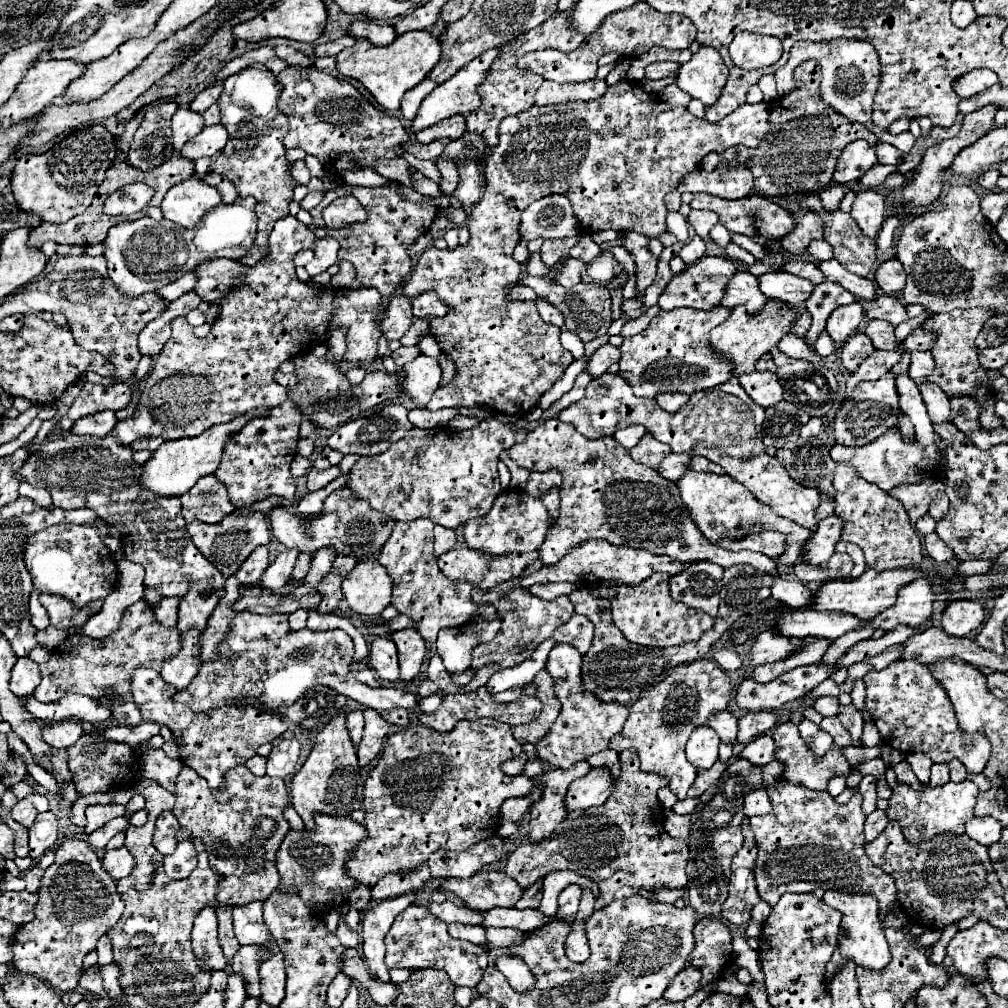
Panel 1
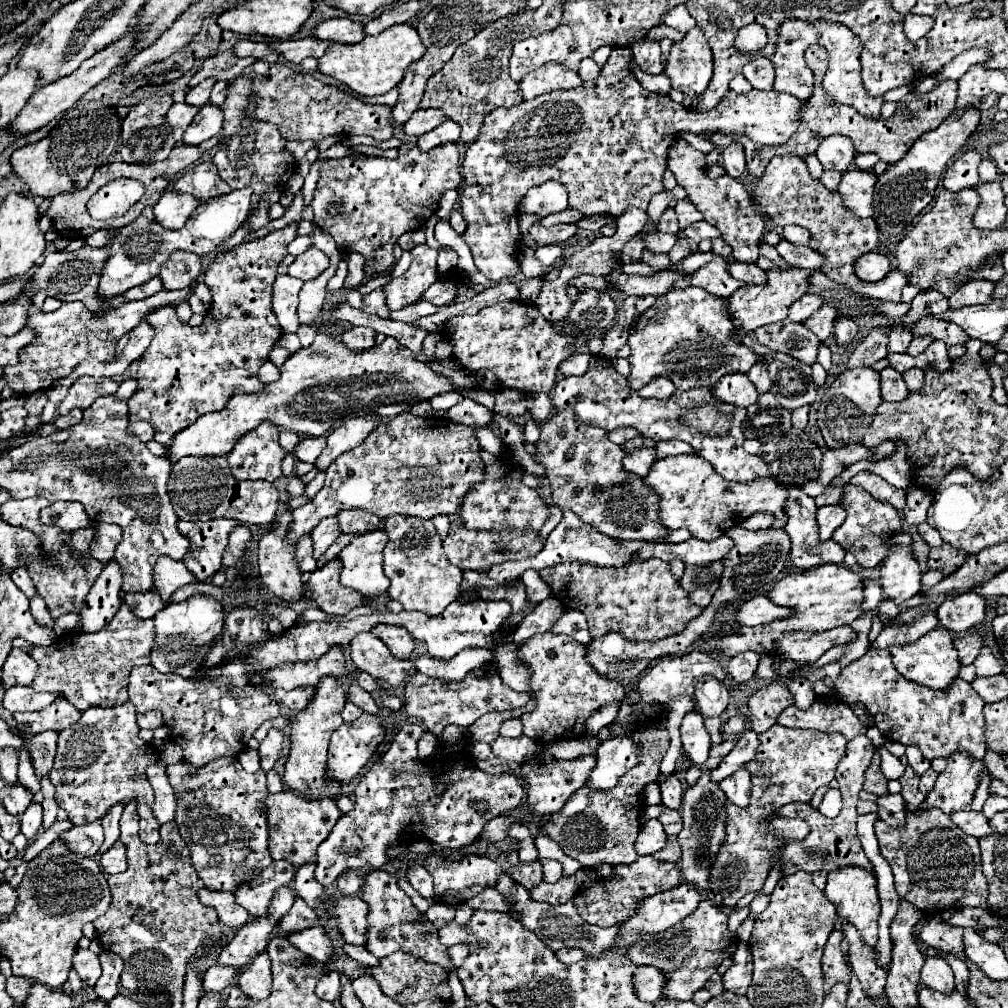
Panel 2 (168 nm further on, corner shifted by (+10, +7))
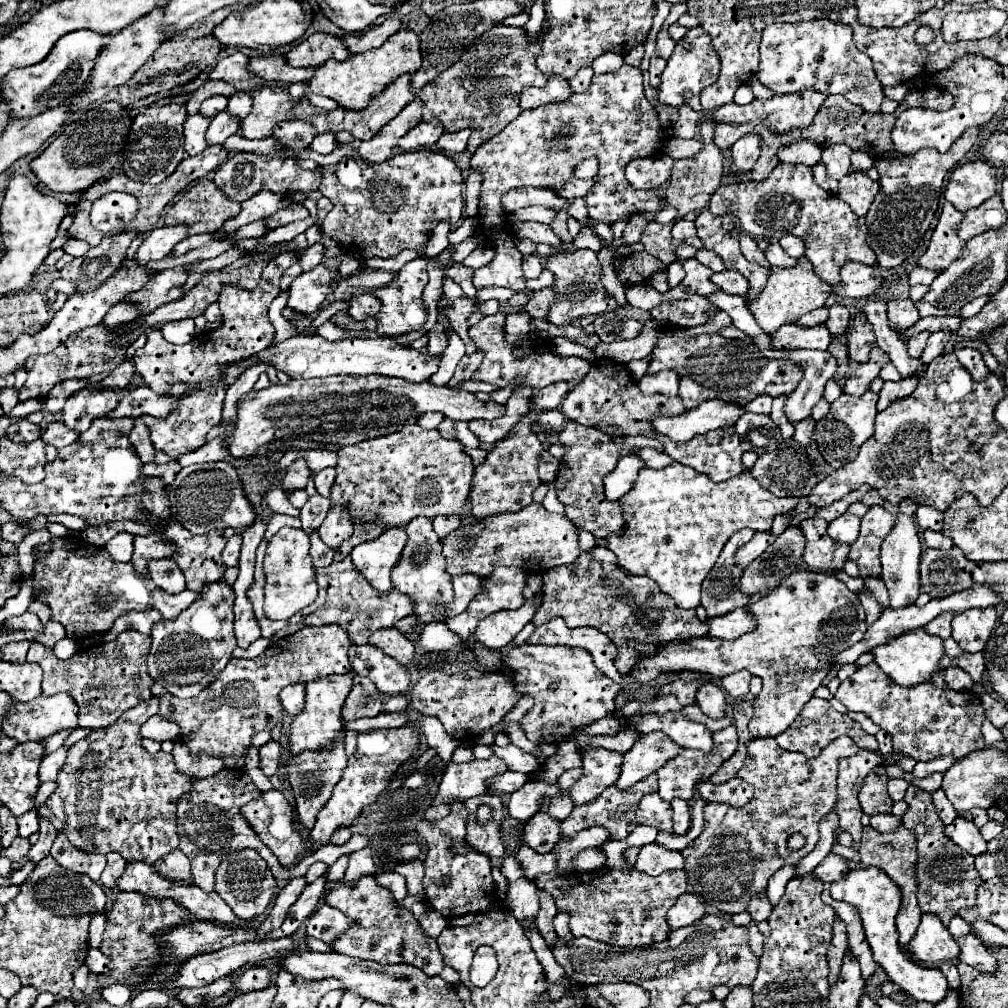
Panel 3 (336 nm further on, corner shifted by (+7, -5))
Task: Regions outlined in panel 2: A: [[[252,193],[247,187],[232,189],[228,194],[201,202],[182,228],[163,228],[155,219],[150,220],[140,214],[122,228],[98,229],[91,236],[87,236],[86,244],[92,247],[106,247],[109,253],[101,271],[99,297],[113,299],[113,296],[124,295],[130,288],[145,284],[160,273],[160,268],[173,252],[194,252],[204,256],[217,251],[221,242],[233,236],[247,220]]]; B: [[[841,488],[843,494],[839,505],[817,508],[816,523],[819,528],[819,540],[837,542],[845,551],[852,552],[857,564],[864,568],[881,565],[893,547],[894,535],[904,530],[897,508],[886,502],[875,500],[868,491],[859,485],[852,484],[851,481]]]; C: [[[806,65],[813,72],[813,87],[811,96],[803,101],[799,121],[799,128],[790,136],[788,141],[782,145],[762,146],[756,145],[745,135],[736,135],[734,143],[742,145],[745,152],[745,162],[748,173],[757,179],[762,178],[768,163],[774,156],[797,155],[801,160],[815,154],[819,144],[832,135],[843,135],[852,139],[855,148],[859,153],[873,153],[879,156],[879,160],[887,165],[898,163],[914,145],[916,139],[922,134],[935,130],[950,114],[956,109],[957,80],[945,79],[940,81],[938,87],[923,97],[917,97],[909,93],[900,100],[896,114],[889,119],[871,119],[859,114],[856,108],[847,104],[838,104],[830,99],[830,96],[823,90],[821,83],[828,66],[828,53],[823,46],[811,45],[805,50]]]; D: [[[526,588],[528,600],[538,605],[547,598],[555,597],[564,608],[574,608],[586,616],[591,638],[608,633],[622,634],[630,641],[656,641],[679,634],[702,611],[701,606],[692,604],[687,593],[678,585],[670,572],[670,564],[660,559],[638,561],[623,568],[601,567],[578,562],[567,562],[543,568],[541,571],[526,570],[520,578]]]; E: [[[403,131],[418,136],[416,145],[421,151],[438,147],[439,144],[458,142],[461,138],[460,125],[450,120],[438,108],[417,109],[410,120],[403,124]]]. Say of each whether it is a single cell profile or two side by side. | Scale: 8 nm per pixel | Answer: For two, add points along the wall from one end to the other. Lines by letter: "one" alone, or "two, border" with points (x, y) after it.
A: one
B: two, border (838, 505), (845, 512), (845, 518), (833, 531), (830, 539)
C: one
D: two, border (539, 571), (539, 575), (551, 588), (553, 596)
E: two, border (449, 119), (445, 119), (418, 137)

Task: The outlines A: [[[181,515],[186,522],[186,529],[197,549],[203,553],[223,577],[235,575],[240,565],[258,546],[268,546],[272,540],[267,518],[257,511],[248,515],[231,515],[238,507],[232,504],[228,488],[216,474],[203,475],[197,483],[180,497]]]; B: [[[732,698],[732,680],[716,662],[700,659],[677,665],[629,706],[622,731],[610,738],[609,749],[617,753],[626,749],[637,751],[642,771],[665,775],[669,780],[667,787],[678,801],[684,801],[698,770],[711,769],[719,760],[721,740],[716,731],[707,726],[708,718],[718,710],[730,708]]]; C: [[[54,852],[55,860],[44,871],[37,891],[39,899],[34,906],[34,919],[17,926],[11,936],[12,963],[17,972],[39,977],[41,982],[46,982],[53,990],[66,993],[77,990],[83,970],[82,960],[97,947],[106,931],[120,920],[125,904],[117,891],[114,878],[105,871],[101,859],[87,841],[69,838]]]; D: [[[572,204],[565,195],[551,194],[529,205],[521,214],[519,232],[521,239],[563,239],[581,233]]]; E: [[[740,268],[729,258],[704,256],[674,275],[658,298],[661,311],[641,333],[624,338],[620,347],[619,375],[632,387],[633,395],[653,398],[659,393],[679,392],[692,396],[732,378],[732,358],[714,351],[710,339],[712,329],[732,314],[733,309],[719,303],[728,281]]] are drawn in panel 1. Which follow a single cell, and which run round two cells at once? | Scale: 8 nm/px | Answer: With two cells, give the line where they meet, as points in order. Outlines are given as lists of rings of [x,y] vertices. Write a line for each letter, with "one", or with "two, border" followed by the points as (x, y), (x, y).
A: two, border (230, 515), (213, 523), (193, 520), (187, 522)
B: two, border (706, 725), (698, 726), (691, 733), (684, 748), (685, 756), (698, 769)
C: one
D: one
E: two, border (718, 305), (716, 304), (708, 310), (691, 307), (661, 310)

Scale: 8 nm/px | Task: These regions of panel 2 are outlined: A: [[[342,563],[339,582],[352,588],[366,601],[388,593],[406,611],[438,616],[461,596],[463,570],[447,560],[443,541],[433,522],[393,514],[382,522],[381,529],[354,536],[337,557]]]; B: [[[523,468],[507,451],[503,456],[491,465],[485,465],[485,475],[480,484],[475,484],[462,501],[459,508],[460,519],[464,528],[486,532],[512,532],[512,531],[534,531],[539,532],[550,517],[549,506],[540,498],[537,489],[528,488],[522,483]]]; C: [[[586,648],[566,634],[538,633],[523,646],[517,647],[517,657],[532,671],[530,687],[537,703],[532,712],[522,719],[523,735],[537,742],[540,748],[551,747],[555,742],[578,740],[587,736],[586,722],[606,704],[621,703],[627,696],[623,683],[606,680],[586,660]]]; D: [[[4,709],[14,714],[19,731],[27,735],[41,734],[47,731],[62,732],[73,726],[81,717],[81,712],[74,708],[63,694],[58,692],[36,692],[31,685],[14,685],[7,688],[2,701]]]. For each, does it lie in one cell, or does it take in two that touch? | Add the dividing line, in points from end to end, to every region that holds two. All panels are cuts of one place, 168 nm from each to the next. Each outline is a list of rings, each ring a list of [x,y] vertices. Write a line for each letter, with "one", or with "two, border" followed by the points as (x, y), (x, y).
A: two, border (380, 529), (387, 538), (382, 550), (382, 570), (389, 580), (387, 592)
B: one
C: one
D: two, border (62, 697), (54, 699), (46, 707), (39, 710), (18, 711), (14, 714)

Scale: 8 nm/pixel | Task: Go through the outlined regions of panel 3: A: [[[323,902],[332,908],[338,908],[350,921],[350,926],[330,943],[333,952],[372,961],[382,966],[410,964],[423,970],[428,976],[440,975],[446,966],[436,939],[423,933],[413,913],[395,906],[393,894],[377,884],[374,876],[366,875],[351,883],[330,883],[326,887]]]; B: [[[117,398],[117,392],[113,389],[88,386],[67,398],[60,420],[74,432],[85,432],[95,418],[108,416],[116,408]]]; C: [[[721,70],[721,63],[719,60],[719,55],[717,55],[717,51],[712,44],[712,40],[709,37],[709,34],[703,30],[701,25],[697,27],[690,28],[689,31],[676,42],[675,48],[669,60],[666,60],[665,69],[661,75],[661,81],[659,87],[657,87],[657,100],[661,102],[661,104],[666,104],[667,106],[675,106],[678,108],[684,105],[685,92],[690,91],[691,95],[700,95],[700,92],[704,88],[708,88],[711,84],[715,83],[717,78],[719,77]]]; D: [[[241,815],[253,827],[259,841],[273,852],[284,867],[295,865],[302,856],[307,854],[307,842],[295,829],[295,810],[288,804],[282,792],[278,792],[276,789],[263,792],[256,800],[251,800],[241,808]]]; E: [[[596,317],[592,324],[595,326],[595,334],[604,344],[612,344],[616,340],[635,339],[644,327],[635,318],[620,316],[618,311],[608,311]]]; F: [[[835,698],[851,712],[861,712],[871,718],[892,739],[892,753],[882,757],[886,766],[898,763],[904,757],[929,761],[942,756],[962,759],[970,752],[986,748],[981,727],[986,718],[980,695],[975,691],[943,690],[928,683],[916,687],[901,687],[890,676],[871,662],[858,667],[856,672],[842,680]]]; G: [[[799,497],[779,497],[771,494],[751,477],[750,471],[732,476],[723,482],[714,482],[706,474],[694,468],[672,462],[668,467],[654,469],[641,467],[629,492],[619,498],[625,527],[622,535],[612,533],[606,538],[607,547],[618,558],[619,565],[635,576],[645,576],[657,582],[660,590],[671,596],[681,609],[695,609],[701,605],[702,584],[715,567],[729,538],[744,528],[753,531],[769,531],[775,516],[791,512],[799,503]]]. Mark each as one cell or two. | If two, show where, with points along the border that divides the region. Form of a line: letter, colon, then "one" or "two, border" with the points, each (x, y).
A: one
B: one
C: one
D: one
E: one
F: one
G: one

